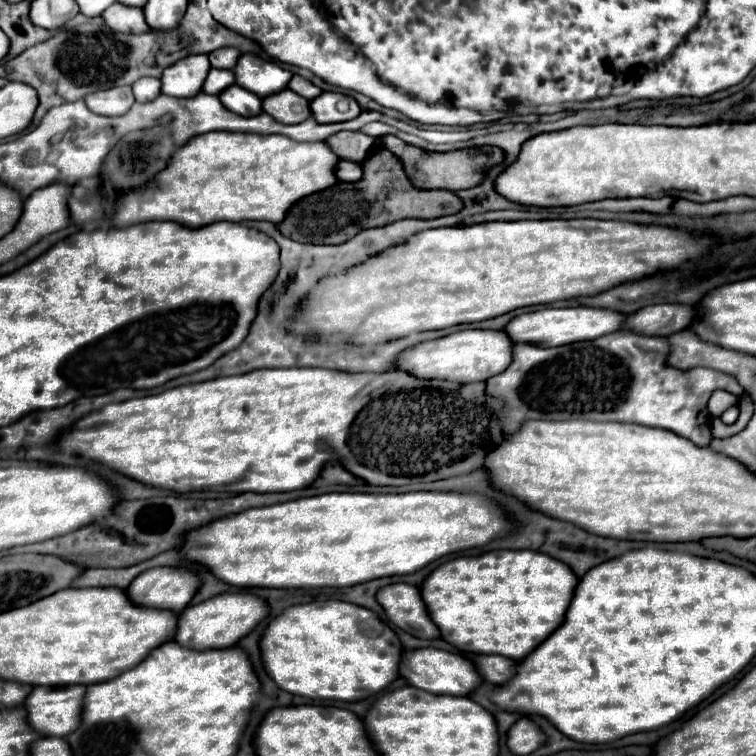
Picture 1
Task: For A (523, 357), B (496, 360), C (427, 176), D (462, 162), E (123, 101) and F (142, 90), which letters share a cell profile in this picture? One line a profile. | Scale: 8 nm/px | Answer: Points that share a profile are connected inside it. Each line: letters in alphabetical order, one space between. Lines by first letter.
A
B
C D
E
F

